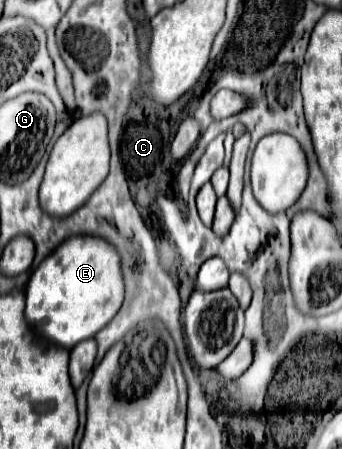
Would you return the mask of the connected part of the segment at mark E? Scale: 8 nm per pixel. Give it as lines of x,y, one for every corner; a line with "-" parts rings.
74,235
60,243
30,275
26,285
26,321
60,347
72,349
76,343
94,337
120,309
124,283
120,257
102,237

